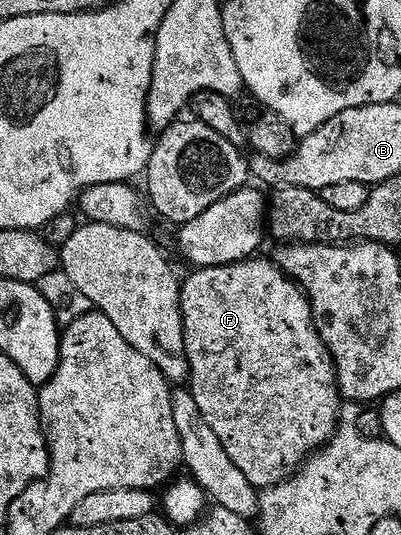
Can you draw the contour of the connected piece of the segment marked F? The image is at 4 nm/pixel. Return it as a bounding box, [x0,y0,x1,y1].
[181,258,344,489]

